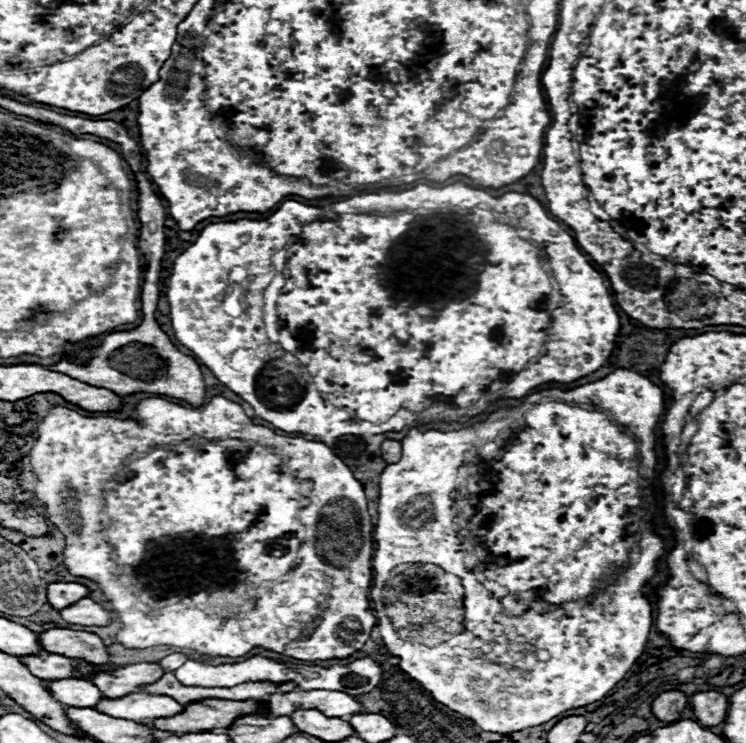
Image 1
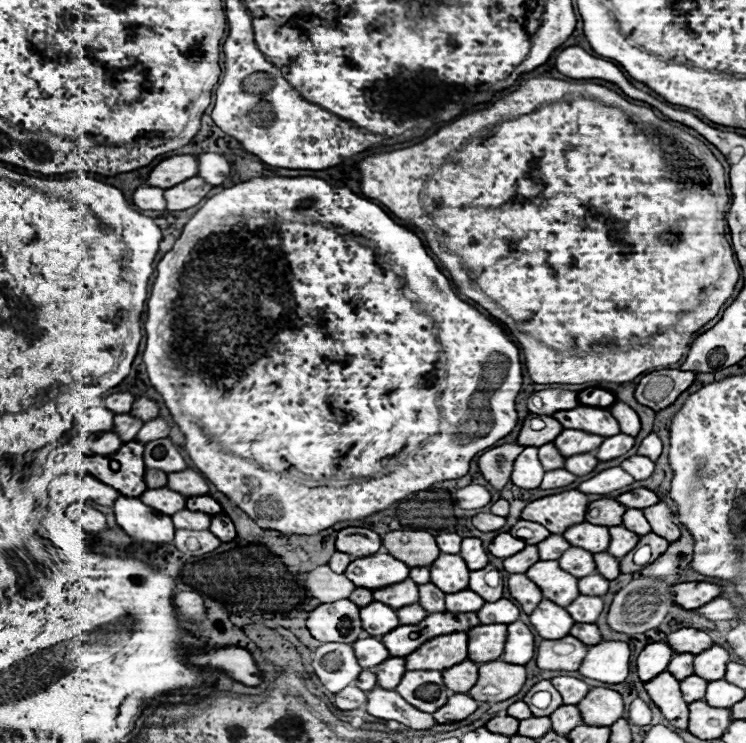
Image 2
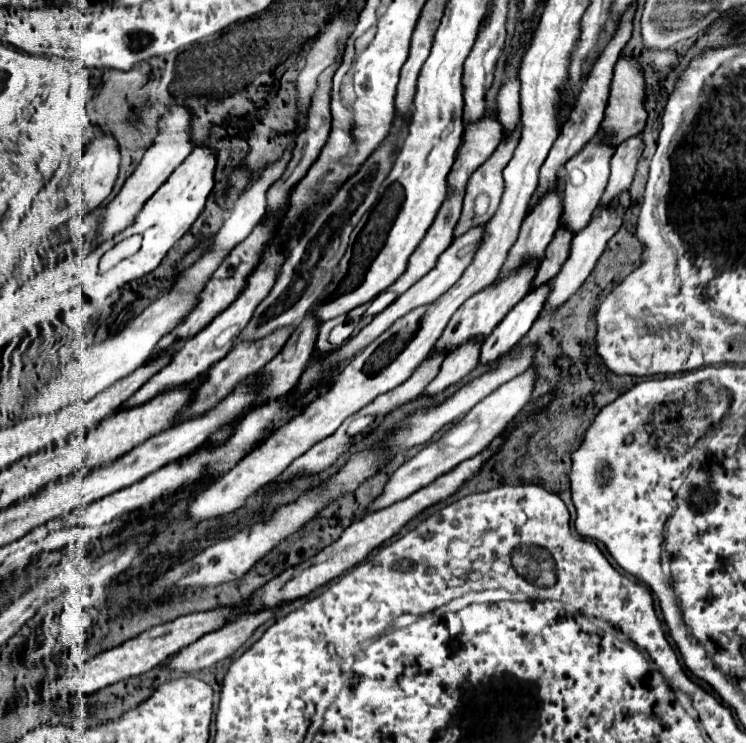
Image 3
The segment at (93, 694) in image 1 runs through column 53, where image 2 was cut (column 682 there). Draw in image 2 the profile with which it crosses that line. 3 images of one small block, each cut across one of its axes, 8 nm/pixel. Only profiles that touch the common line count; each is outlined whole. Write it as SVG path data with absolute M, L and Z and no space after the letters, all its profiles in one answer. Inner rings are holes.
M688 676L680 682L680 688L682 688L682 694L684 694L684 700L690 704L692 700L702 700L704 698L704 688L708 686L708 682L700 676Z

